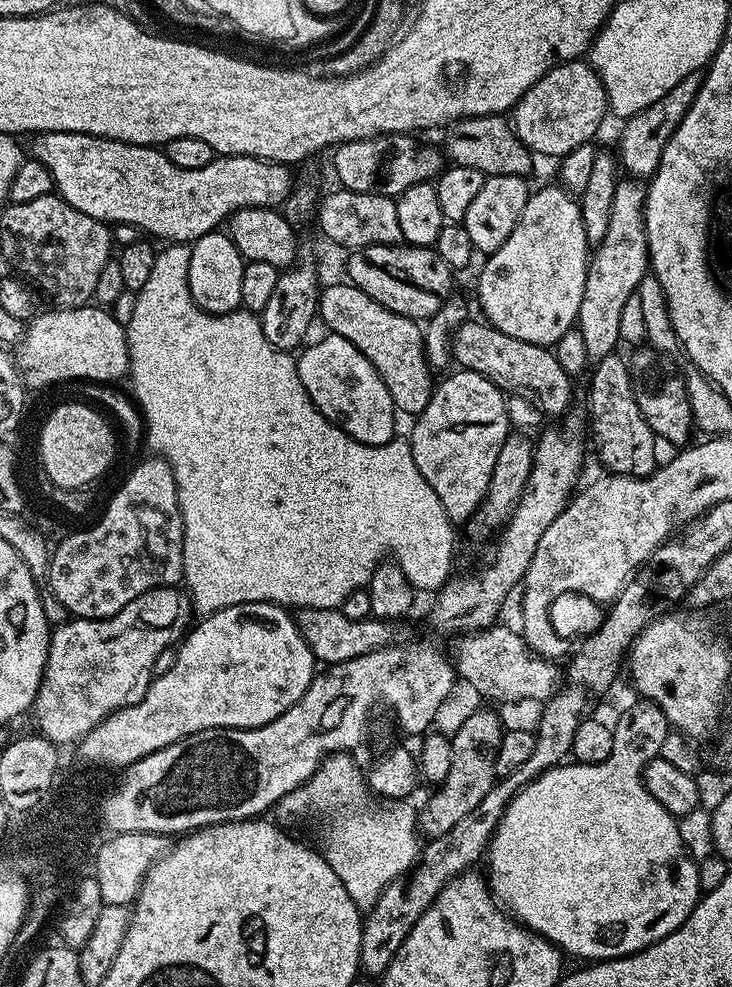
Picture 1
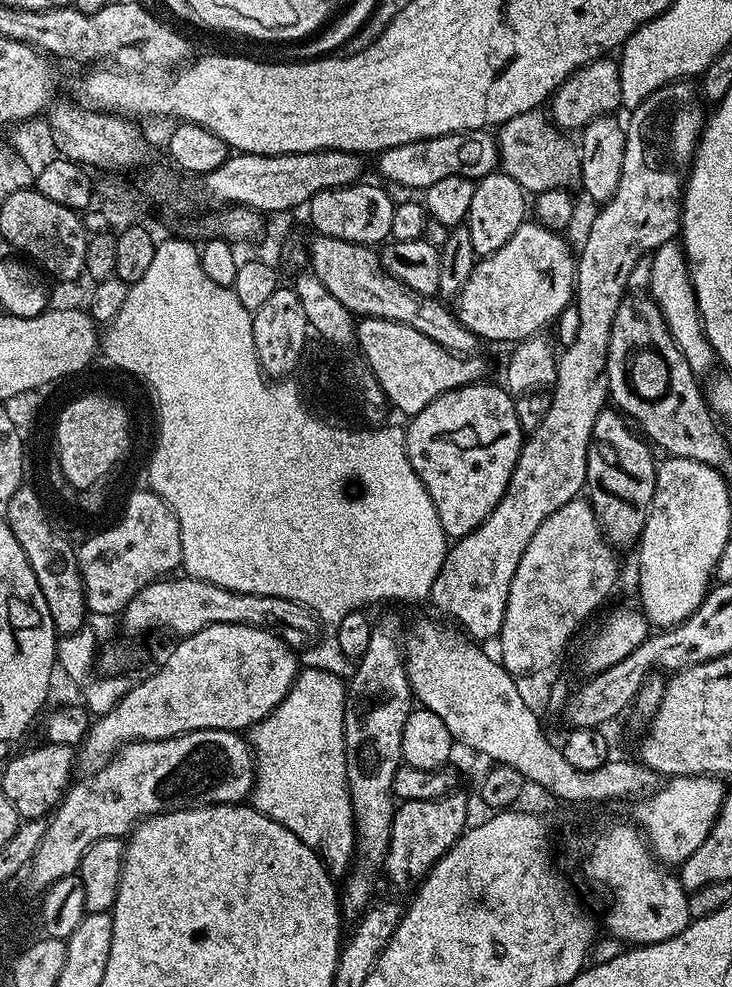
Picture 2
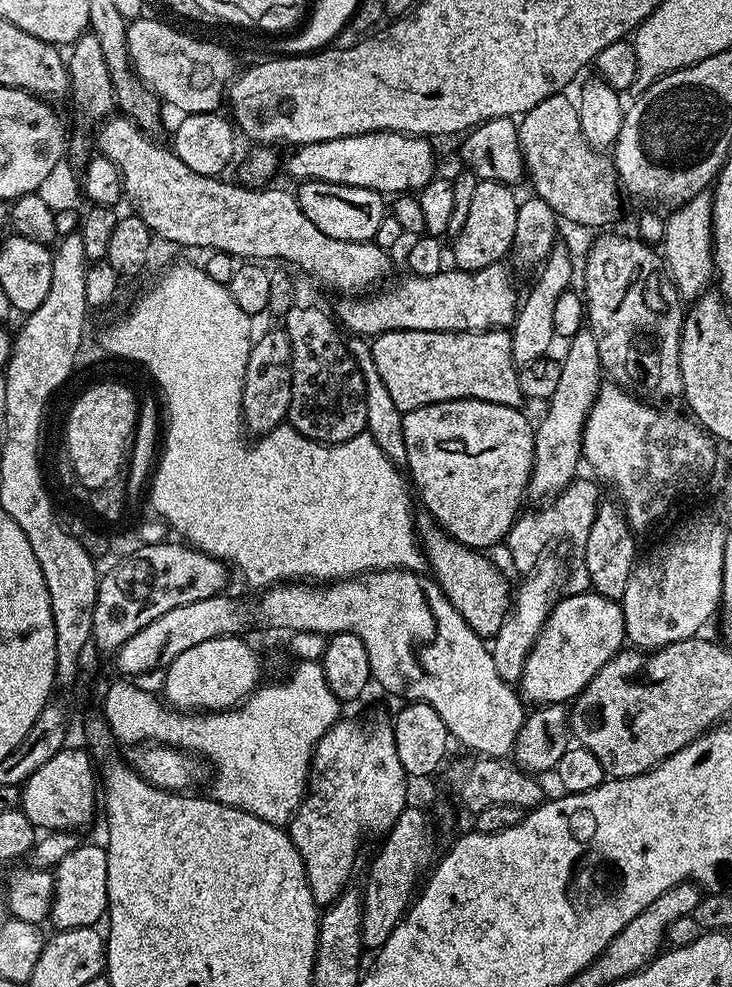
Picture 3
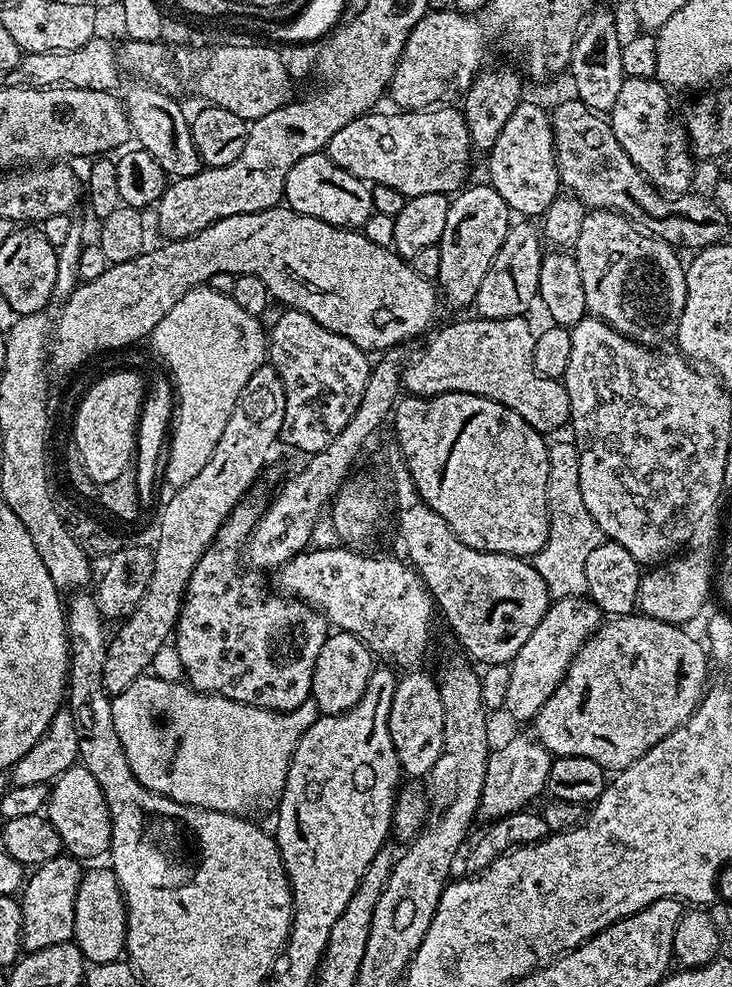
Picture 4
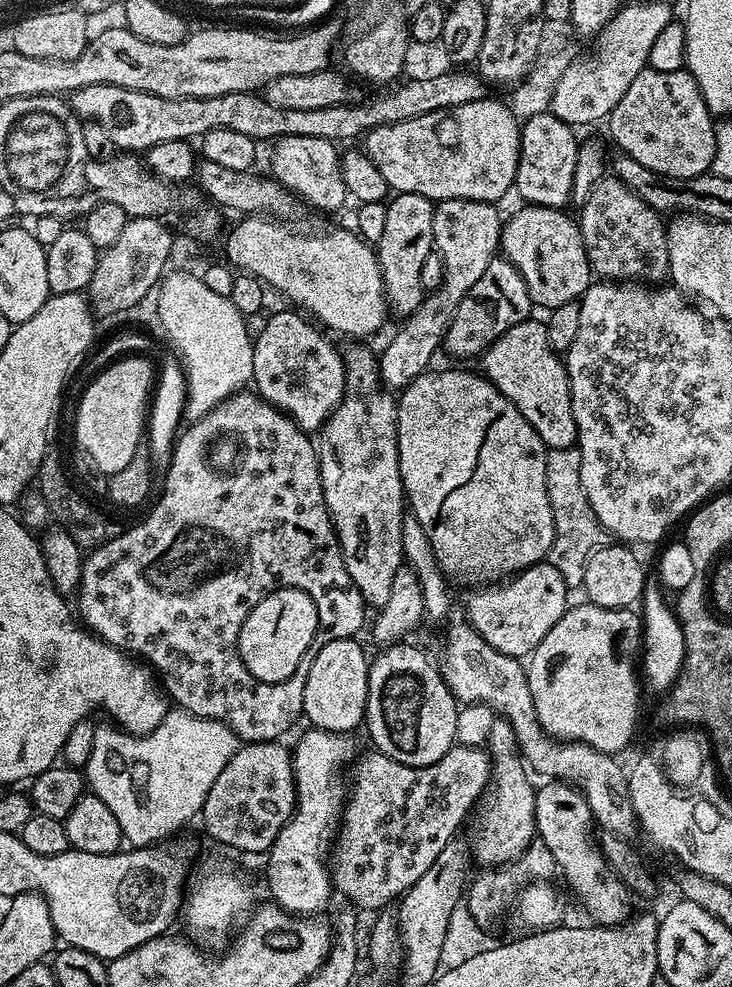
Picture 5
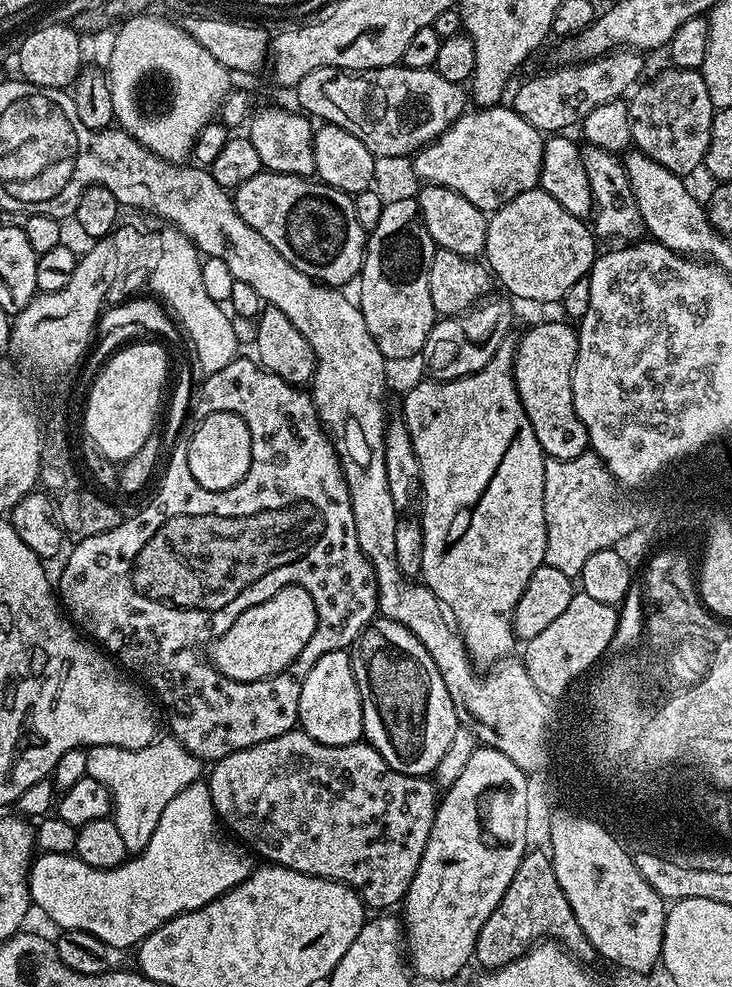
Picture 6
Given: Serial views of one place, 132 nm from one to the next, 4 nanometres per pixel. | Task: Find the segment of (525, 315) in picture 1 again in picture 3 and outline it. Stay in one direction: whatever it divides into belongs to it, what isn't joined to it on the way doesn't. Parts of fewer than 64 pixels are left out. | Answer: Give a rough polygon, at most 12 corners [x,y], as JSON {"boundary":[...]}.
{"boundary":[[504,262],[408,274],[344,298],[360,338],[485,332],[516,318]]}

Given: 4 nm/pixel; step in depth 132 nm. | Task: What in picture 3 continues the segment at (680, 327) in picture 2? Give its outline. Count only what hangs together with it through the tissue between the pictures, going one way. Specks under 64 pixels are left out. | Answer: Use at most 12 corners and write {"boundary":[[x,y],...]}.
{"boundary":[[699,192],[663,221],[662,259],[681,300],[714,280],[714,207]]}

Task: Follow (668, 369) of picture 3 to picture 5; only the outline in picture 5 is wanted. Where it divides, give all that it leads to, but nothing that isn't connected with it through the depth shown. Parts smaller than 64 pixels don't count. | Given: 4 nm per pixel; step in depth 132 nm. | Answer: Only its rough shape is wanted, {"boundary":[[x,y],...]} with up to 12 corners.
{"boundary":[[615,175],[579,212],[597,277],[669,279],[666,224]]}

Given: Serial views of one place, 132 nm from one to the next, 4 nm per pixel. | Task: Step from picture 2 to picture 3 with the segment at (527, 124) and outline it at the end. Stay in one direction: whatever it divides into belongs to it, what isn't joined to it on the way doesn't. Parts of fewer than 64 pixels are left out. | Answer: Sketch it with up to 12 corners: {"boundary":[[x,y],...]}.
{"boundary":[[573,97],[519,117],[535,199],[604,230],[620,216],[613,157]]}

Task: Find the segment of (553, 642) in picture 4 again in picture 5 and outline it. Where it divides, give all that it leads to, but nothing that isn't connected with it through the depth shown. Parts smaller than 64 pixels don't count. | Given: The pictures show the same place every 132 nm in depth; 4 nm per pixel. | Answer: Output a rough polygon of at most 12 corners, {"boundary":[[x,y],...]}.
{"boundary":[[507,719],[486,745],[490,783],[471,817],[480,866],[537,839],[536,788]]}

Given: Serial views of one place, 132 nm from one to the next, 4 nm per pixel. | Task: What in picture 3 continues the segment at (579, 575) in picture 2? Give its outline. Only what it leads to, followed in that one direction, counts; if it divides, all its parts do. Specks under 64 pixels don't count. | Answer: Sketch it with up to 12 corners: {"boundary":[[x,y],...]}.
{"boundary":[[541,559],[520,580],[490,644],[507,684],[562,592],[560,564]]}

